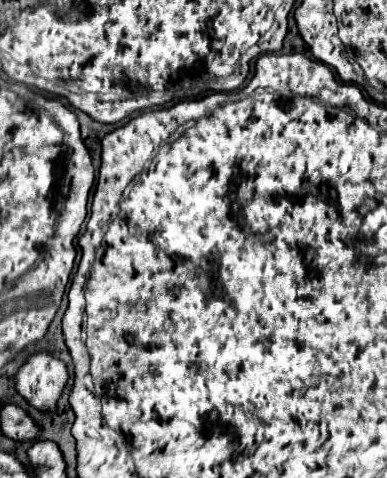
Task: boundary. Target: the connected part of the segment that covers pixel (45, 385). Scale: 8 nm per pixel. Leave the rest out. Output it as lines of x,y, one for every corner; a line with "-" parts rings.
31,355
29,361
17,371
17,391
35,407
53,411
55,403
69,379
67,367
47,355

